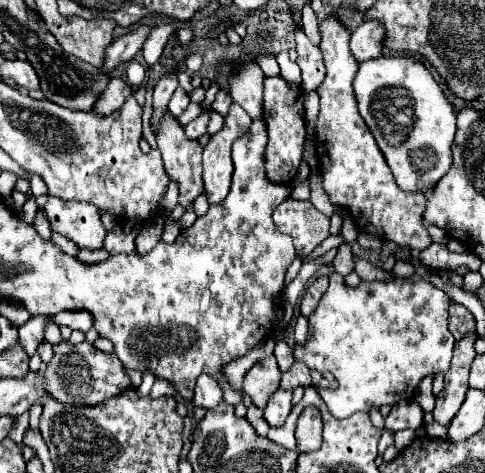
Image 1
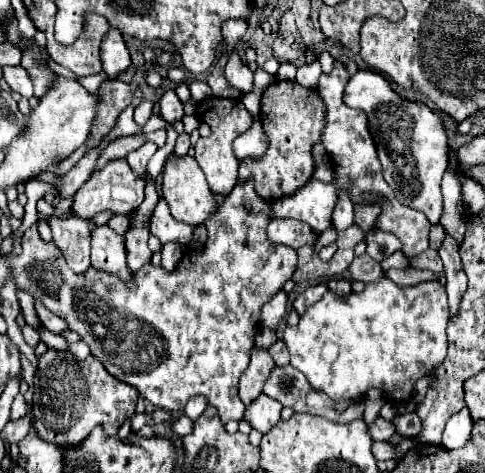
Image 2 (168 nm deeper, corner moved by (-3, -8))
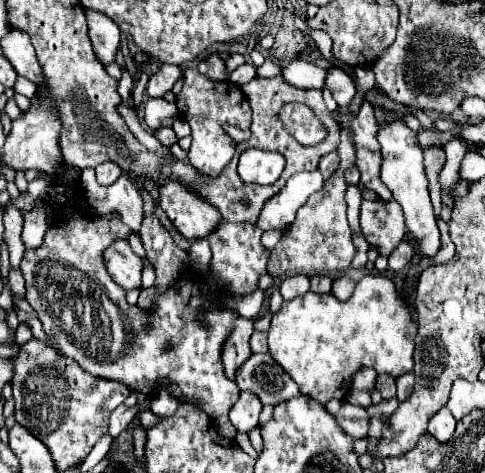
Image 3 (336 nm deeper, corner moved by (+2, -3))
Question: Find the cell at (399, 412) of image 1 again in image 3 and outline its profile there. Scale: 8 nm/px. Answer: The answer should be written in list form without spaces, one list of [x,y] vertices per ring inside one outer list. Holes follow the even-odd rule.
[[[329,401],[325,403],[327,411],[337,419],[337,423],[343,427],[347,435],[353,439],[363,439],[369,433],[369,413],[367,409],[355,407],[347,401]]]

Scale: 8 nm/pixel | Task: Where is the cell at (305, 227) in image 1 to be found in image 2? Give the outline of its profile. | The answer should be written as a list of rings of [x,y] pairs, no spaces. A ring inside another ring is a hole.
[[[276,218],[268,224],[268,240],[272,244],[284,244],[290,248],[300,248],[306,244],[316,244],[316,234],[308,224],[288,218]]]

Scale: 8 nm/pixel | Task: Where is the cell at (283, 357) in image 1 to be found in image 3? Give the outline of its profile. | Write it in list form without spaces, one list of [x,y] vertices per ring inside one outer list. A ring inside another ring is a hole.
[[[253,333],[251,335],[251,349],[253,353],[269,353],[269,347],[267,347],[267,333]]]

